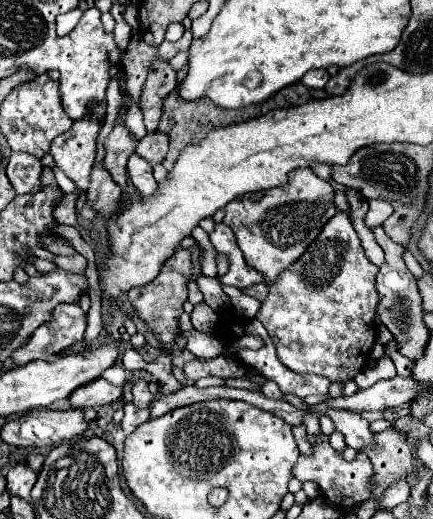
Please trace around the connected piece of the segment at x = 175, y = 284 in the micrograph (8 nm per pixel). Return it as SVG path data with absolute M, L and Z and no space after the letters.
M182 249L174 257L170 257L170 261L166 261L166 265L162 267L160 275L154 281L150 281L150 285L144 285L144 287L128 291L132 307L148 323L148 329L152 329L160 337L160 341L166 345L164 347L166 353L174 347L174 339L176 339L176 333L178 333L178 315L182 313L182 303L188 297L186 281L190 277L192 277L190 253L186 249Z

